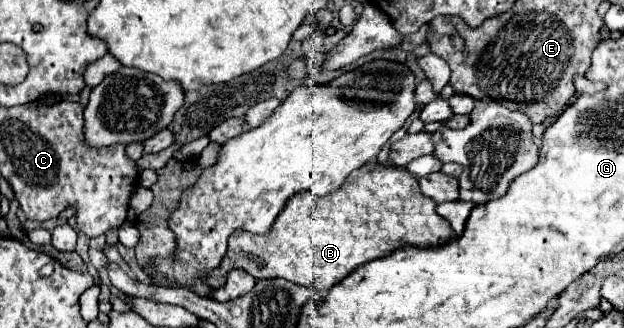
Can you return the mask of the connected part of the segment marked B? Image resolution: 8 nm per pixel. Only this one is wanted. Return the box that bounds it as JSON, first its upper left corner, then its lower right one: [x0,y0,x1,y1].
[207,165,455,291]

